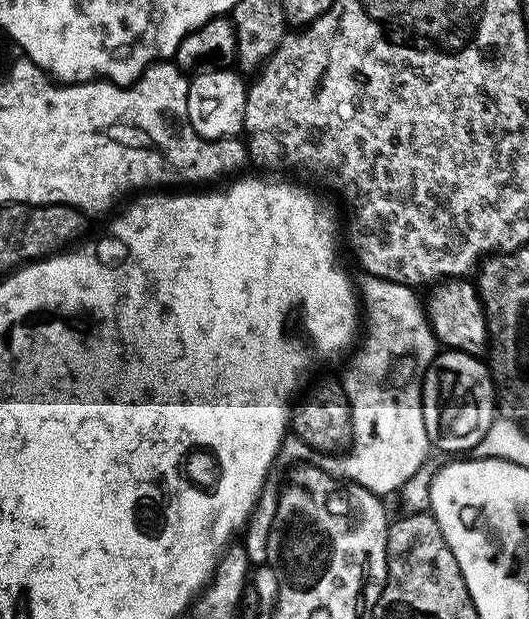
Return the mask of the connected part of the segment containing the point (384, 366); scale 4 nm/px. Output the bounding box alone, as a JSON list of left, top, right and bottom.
[341,276,437,496]

